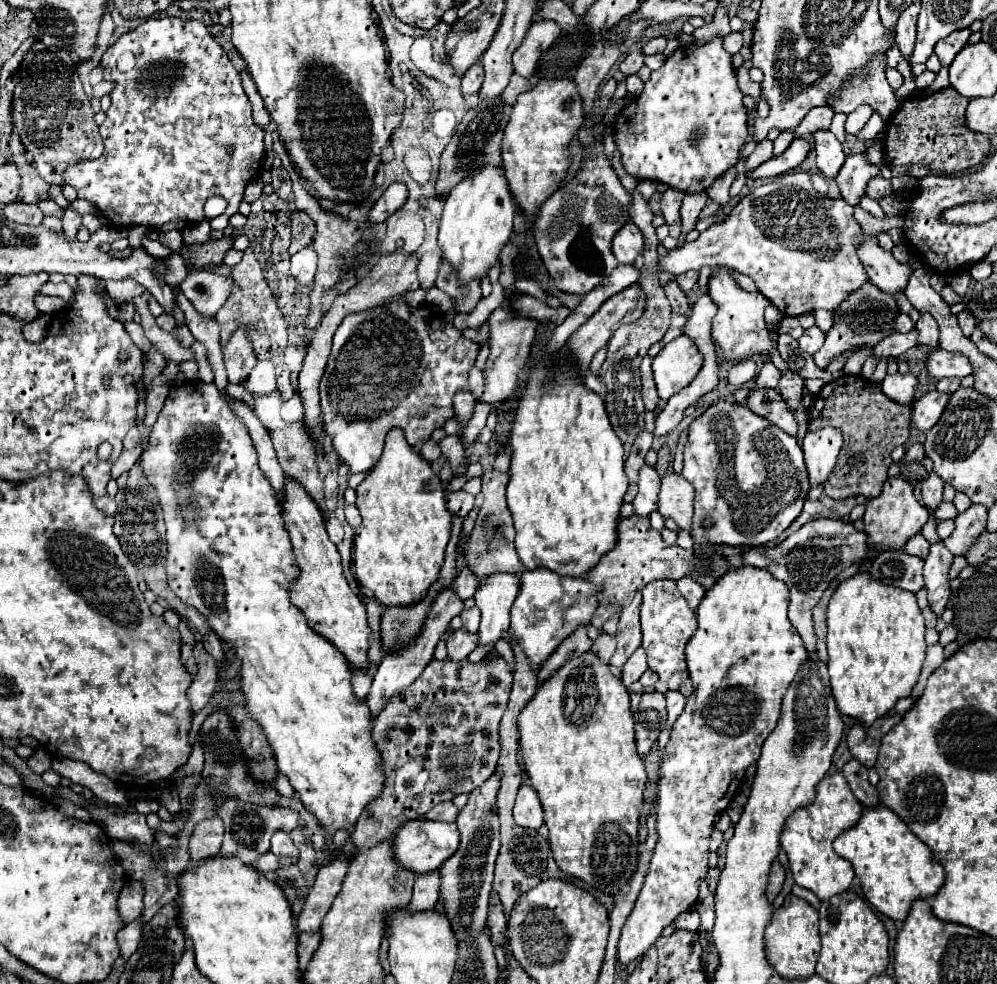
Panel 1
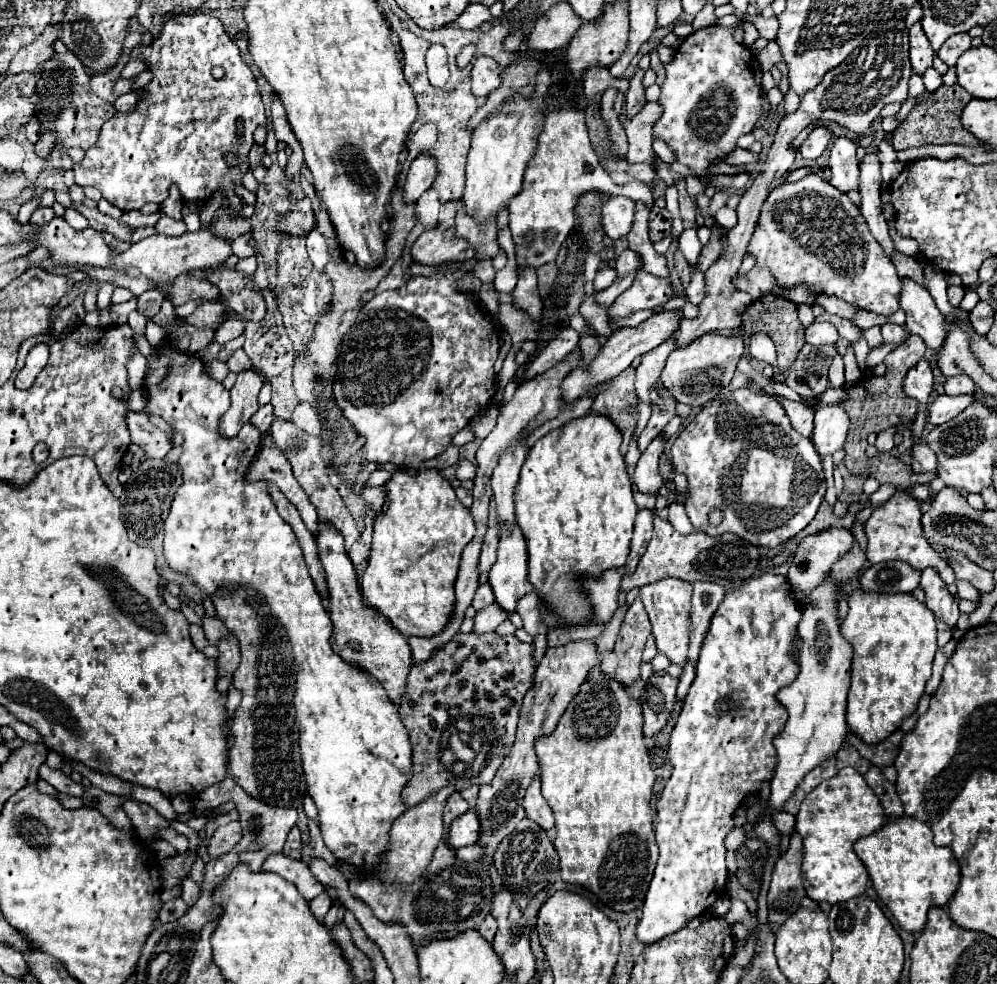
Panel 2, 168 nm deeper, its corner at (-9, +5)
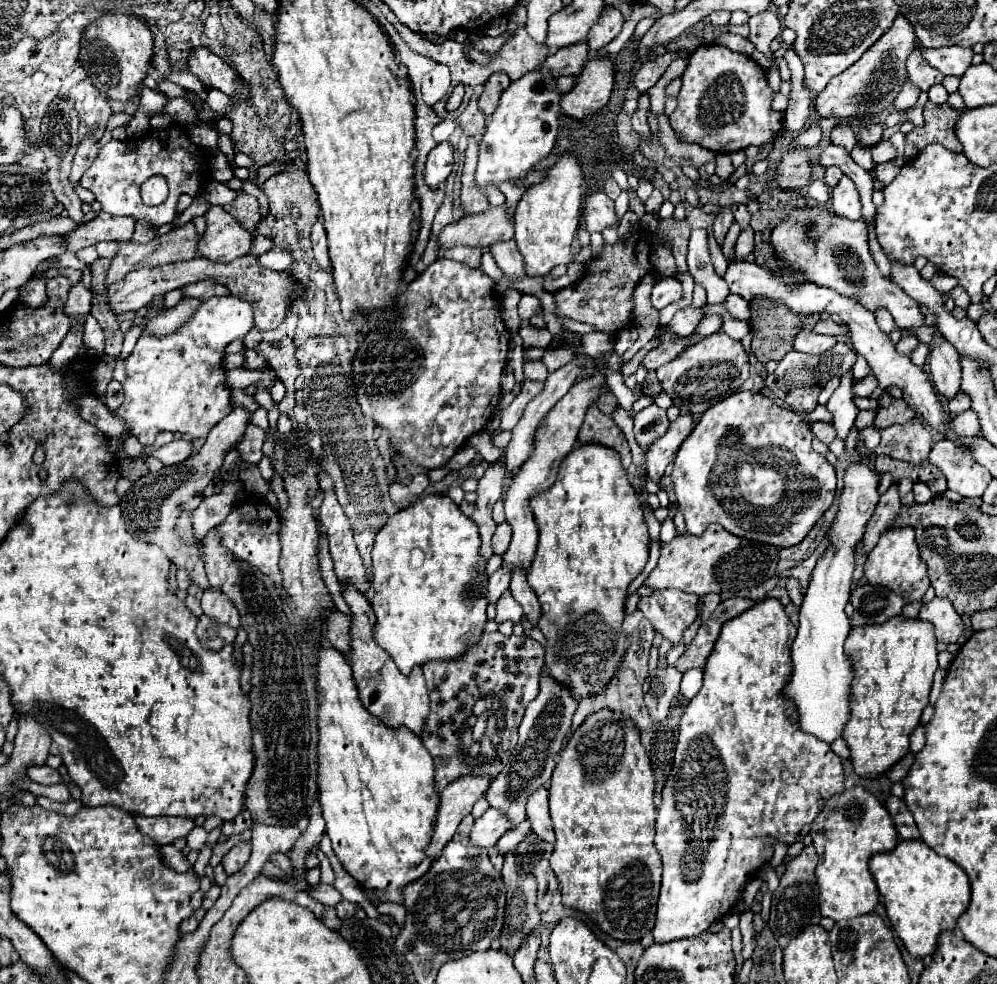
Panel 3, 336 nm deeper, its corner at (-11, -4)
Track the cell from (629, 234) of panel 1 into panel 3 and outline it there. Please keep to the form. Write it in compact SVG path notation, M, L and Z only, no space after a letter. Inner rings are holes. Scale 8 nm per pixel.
M604 191L588 195L584 199L582 213L586 219L586 229L590 233L602 233L604 229L618 227L618 215L614 209L614 201L608 199Z

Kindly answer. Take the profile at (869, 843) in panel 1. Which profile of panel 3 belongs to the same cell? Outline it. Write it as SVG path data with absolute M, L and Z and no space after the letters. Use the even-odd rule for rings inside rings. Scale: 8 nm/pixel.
M912 839L912 843L900 841L892 851L872 855L868 863L884 899L888 919L910 955L932 955L938 933L944 929L954 929L956 919L968 909L968 875L954 861L938 855L920 839Z

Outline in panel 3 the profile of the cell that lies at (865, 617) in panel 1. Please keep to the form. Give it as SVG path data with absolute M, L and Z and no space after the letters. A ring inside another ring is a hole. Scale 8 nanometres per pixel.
M898 615L896 619L888 619L888 623L852 627L844 649L854 661L854 679L850 695L850 721L846 723L842 737L850 747L854 771L858 775L876 777L888 771L896 761L900 761L908 753L908 737L914 731L914 727L920 725L920 715L928 705L932 677L938 669L936 635L932 631L932 623Z

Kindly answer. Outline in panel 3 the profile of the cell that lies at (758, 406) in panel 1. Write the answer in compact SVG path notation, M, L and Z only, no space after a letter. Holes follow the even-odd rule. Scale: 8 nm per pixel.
M824 421L810 423L810 431L814 433L814 437L818 437L826 445L830 445L834 441L834 427L828 425L828 423L824 423Z

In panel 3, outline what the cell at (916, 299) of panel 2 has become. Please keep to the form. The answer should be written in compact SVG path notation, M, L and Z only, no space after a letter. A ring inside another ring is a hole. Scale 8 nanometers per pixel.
M934 331L932 343L930 343L930 367L932 367L932 381L936 391L944 397L954 397L960 389L960 363L958 363L958 351L940 335L940 331Z

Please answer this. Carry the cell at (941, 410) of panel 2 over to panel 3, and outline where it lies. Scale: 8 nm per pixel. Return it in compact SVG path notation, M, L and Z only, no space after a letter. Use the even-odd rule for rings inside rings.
M968 409L950 419L950 429L960 437L972 437L980 431L980 421L978 421L976 413L972 409Z

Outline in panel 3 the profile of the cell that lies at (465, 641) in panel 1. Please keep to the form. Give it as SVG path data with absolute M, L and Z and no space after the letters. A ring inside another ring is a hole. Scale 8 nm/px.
M504 591L504 595L496 603L496 623L502 625L506 621L512 621L512 623L522 621L522 607L514 601L510 591Z

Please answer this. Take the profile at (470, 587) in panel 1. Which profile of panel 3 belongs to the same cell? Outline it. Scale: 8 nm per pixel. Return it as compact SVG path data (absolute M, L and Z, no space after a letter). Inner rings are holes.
M508 523L498 525L498 529L496 529L494 537L492 537L492 549L494 549L494 555L504 555L504 551L508 549L510 537L512 537L510 525L508 525Z

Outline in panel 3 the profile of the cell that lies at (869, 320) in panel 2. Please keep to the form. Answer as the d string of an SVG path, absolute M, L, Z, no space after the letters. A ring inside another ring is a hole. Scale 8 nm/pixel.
M826 319L826 321L818 321L816 327L814 327L815 333L824 333L824 335L834 335L834 337L842 337L842 339L850 339L850 329L846 323L836 323L832 319Z

